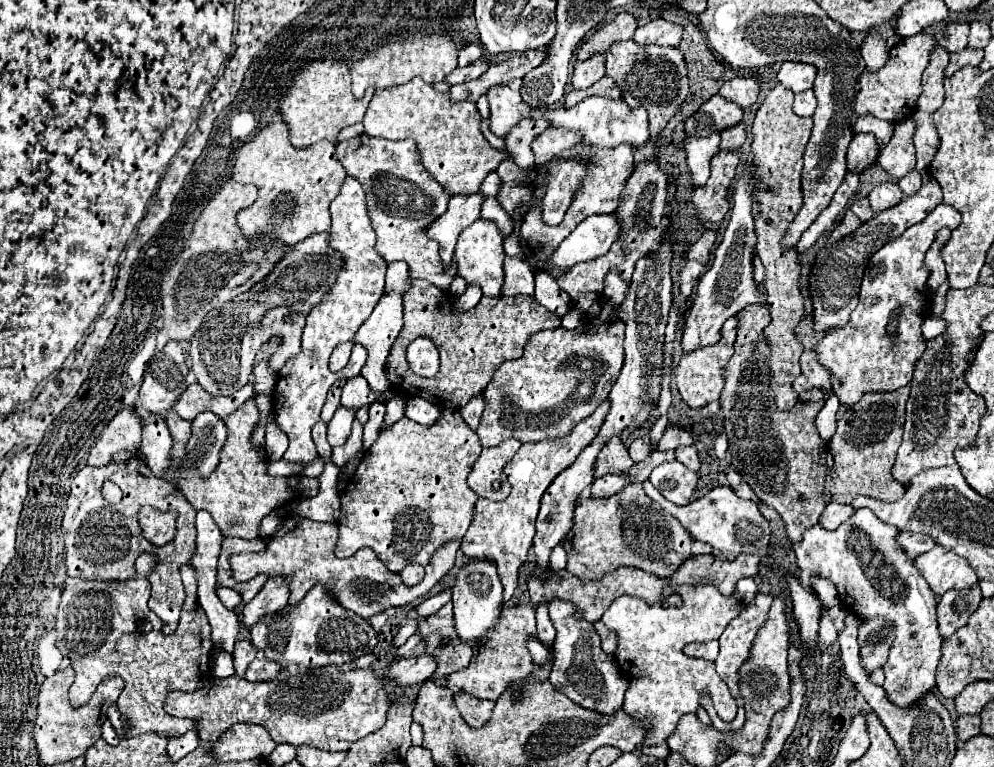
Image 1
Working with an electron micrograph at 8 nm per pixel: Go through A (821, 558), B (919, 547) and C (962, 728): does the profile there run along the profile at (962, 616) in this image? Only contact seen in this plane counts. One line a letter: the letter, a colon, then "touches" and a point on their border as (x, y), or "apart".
A: touches (937, 620)
B: apart
C: apart

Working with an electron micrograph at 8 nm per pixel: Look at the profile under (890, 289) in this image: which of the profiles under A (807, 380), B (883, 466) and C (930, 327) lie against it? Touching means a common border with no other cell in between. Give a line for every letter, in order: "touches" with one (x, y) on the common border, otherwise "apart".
A: touches (825, 367)
B: touches (876, 392)
C: touches (920, 326)

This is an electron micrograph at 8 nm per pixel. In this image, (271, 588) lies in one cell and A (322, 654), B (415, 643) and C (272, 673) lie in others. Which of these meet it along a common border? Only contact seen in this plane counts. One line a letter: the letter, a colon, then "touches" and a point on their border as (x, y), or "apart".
A: touches (266, 616)
B: apart
C: apart

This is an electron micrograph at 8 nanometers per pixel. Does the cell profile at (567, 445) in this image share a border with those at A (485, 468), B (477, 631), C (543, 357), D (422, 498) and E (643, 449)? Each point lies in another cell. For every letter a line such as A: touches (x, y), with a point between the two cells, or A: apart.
A: touches (503, 480)
B: touches (497, 573)
C: touches (570, 431)
D: touches (471, 518)
E: apart

